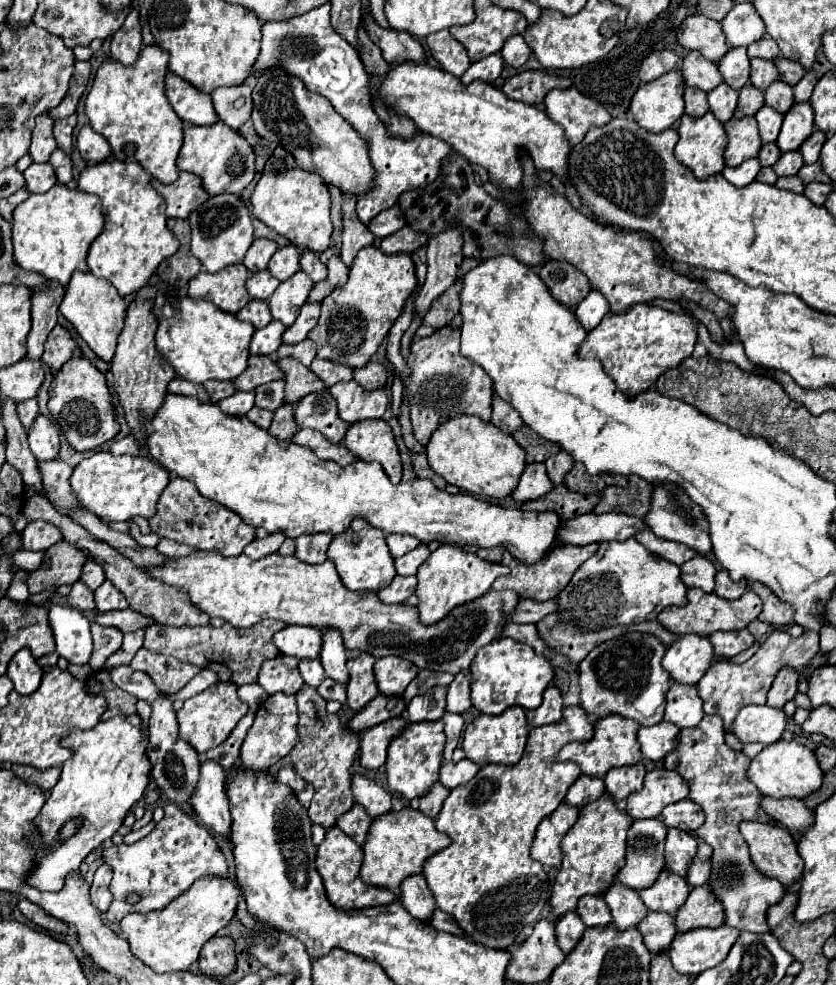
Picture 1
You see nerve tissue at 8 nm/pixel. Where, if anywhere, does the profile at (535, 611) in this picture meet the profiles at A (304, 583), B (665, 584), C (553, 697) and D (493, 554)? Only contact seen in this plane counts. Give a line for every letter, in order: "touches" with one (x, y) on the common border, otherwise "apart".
A: touches (514, 609)
B: touches (557, 605)
C: apart
D: apart

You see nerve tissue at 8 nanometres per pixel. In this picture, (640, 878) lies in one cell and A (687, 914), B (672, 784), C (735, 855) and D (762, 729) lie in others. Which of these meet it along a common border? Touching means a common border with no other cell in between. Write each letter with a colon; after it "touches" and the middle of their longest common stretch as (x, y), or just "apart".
A: apart
B: touches (648, 817)
C: apart
D: apart

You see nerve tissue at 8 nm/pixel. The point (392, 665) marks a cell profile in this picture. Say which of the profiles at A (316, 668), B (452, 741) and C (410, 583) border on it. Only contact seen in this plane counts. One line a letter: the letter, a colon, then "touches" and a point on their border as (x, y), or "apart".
A: apart
B: apart
C: apart

